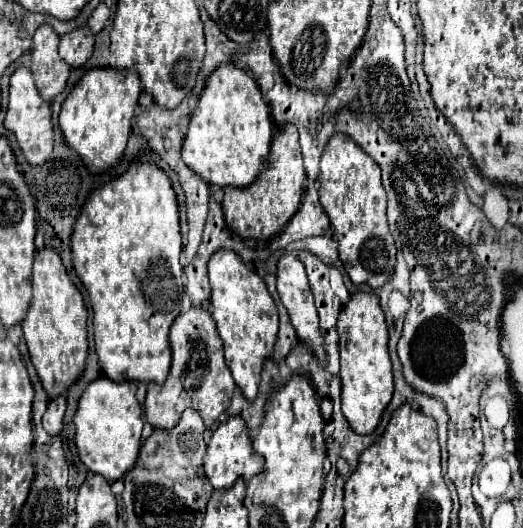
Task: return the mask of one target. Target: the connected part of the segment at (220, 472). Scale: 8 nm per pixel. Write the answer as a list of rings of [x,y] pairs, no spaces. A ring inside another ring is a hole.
[[[230,417],[226,423],[222,423],[212,433],[212,439],[208,443],[208,451],[204,455],[204,471],[206,471],[206,477],[214,489],[230,489],[238,477],[248,481],[256,473],[260,473],[262,467],[264,467],[264,459],[260,459],[260,455],[254,453],[252,441],[248,439],[246,423],[240,417]]]

